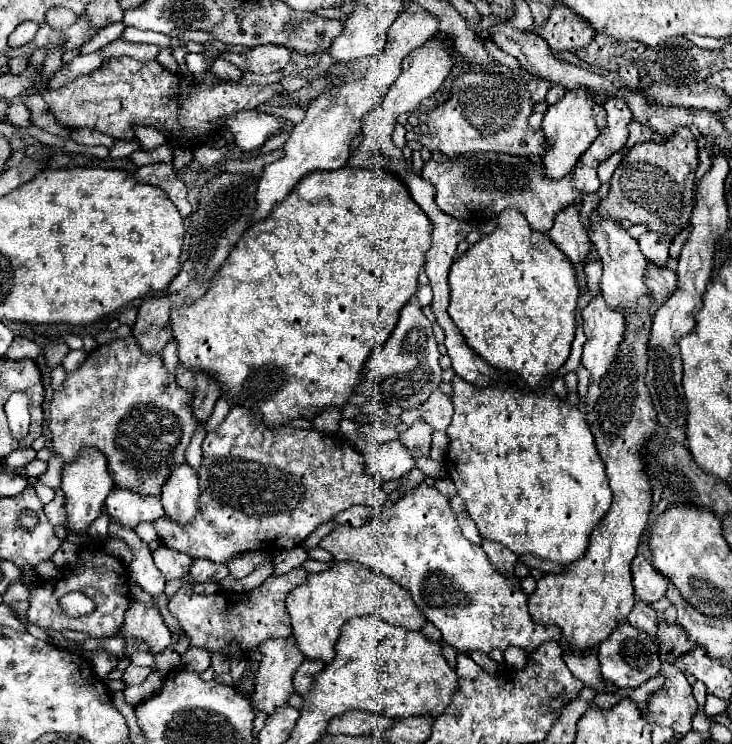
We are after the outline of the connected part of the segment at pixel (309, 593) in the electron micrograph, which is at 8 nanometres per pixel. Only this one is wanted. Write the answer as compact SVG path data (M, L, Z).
M334 562L326 572L310 574L304 584L290 592L290 596L286 598L286 608L292 620L292 634L300 654L310 660L322 660L324 664L330 664L334 660L334 644L340 636L340 628L350 618L378 616L388 624L410 630L420 630L426 622L408 590L404 590L390 578L370 572L370 568L352 562Z

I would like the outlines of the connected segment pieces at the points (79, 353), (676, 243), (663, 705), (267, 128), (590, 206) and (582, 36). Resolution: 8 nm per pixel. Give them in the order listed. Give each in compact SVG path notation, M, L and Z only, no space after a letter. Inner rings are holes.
M72 350L72 352L64 358L62 366L64 366L66 372L74 372L74 368L78 368L84 360L86 360L86 352L84 352L84 350Z
M690 223L688 227L682 230L682 232L680 232L680 234L678 234L678 236L676 236L674 241L671 243L671 246L669 248L669 255L671 258L675 260L679 259L681 250L686 243L686 240L688 239L691 229L692 224Z
M662 664L660 674L666 676L666 684L648 698L648 712L654 720L660 720L660 714L696 714L698 702L684 674L672 664Z
M242 110L230 116L224 124L234 134L234 142L242 152L252 152L264 144L270 134L278 134L288 128L286 118L262 114L258 110Z
M590 194L590 196L584 198L584 204L582 204L582 212L580 212L580 216L582 216L582 224L584 224L586 234L590 232L590 220L588 220L588 216L590 216L590 212L596 208L596 204L598 204L598 196L596 196L596 194Z
M556 6L552 8L550 18L542 32L538 32L538 36L542 36L550 44L552 52L576 54L592 42L594 30L590 28L590 24L586 24L586 20L570 12L566 6Z

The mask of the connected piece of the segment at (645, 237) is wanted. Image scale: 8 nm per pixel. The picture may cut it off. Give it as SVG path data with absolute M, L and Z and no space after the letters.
M644 232L638 238L640 250L644 252L644 256L652 262L652 264L662 264L666 266L668 262L668 246L670 242L664 236L658 236L656 232Z

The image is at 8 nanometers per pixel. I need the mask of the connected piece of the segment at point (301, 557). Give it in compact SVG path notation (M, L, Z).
M294 546L290 550L280 550L272 562L272 566L274 566L272 576L282 576L282 574L290 572L292 568L300 566L306 558L308 558L308 554L306 554L306 548L302 548L302 546Z

